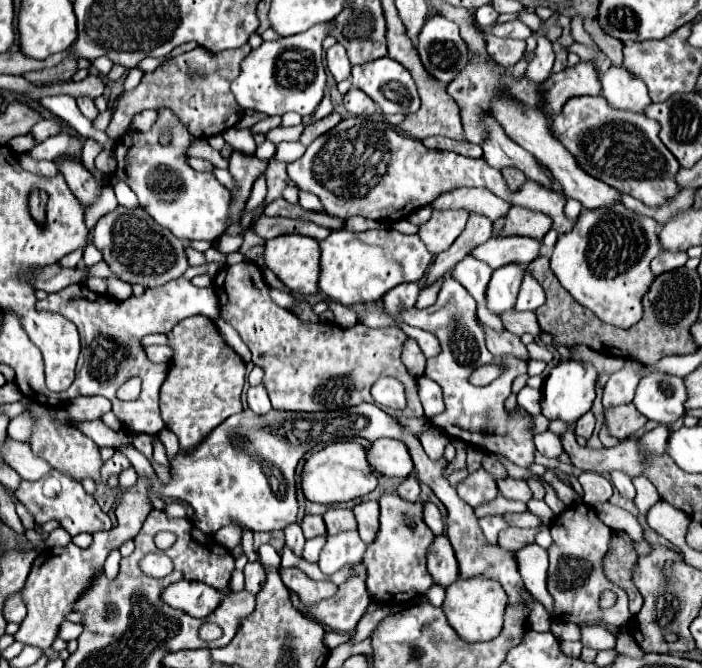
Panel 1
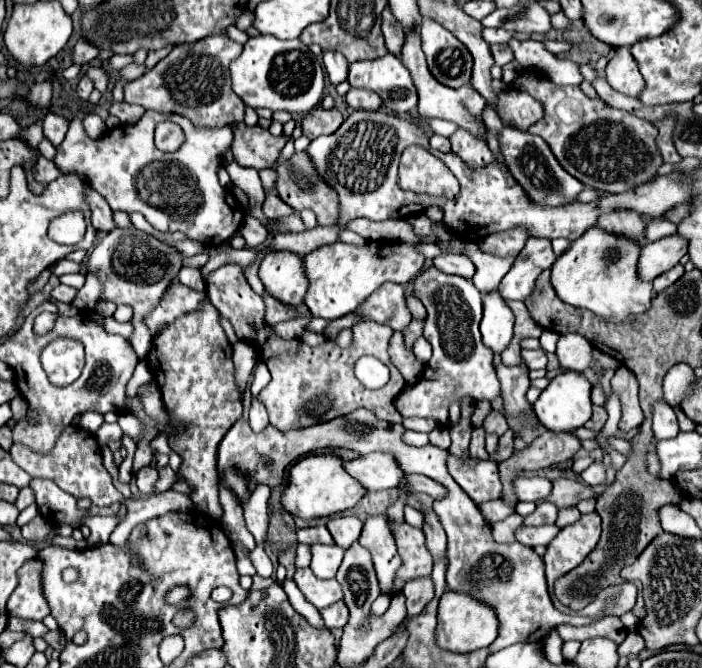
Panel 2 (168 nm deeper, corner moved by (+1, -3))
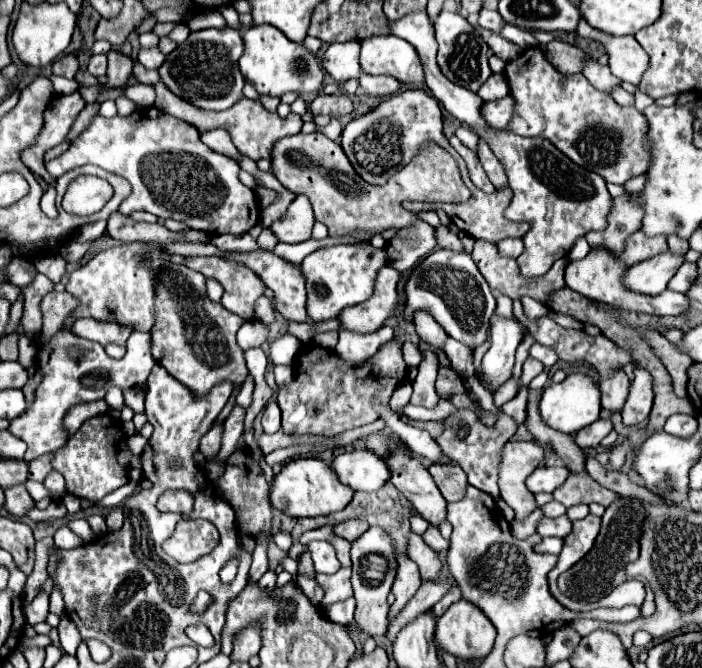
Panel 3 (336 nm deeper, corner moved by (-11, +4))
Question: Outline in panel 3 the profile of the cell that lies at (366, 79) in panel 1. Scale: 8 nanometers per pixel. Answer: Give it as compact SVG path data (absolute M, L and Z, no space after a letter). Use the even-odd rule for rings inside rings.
M390 34L362 40L360 66L368 74L390 74L402 84L424 82L422 64L412 44Z

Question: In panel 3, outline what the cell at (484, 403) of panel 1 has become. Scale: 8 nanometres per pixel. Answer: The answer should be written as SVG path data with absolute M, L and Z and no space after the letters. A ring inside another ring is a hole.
M436 248L418 266L406 282L406 304L402 316L412 322L414 312L426 310L446 330L446 334L470 348L478 348L488 338L490 316L494 314L496 300L488 288L488 282L472 262L468 252L452 252Z

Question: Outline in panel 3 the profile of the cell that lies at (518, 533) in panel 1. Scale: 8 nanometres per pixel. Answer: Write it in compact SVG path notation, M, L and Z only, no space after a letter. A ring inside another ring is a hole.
M560 516L560 518L542 518L542 522L538 524L538 534L540 536L558 536L558 538L566 538L572 530L572 522L568 520L568 516Z

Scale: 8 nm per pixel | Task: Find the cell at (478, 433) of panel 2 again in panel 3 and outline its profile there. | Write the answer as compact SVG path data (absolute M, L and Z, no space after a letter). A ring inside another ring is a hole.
M511 378L506 381L493 394L493 401L496 407L500 408L503 404L515 397L518 392L518 379Z

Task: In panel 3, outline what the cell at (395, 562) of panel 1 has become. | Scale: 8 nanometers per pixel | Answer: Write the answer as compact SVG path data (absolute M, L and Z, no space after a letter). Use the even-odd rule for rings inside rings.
M430 526L430 528L422 534L422 538L424 538L424 542L426 542L430 548L434 548L434 550L448 550L448 540L442 538L442 534L438 532L436 526Z

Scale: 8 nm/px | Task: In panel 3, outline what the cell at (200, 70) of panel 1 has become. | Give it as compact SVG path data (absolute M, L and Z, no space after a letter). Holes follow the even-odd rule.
M208 28L190 32L174 52L166 56L160 68L162 82L180 98L204 110L226 110L242 98L244 78L238 68L238 58L244 52L244 42L234 28Z

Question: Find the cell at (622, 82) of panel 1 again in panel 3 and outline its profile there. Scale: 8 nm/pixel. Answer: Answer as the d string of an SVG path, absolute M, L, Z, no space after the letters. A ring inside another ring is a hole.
M580 20L580 26L576 32L578 32L578 36L596 40L598 44L602 44L606 48L608 66L616 78L620 78L624 82L632 82L632 84L640 82L642 74L648 68L650 58L644 52L644 48L636 42L634 36L612 36L612 34L600 32L596 28L590 28L584 20Z

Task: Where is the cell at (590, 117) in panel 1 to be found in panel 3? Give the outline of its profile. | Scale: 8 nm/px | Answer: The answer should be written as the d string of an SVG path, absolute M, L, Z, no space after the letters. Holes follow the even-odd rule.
M526 48L504 68L510 96L516 100L506 132L550 140L578 166L604 176L606 182L624 184L632 176L646 174L650 154L644 148L648 124L634 106L618 106L610 94L598 92L582 74L562 76L544 56L542 48Z

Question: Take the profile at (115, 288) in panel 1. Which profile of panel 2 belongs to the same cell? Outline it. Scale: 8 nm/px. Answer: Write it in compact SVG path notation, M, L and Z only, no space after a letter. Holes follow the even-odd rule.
M86 273L86 283L78 291L78 297L72 301L72 305L86 311L86 307L92 307L100 299L100 293L102 293L100 279L96 279L96 275L92 275L92 273Z

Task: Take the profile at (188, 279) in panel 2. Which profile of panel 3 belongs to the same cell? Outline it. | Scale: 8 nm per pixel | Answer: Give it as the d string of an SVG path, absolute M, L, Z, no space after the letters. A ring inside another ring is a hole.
M206 279L206 293L208 294L208 298L210 298L210 300L219 303L223 292L224 290L222 286L216 282L216 280Z

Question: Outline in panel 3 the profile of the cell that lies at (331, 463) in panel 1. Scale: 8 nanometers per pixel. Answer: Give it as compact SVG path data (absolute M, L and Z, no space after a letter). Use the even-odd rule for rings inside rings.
M296 458L290 460L282 470L272 478L270 488L270 504L272 508L284 512L292 518L304 518L304 516L322 516L342 510L352 500L352 488L340 484L328 462L320 458Z

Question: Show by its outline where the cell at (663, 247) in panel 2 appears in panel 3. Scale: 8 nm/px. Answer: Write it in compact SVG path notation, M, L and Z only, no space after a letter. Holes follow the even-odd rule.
M670 250L664 254L658 254L650 260L644 260L642 264L630 266L624 276L624 286L632 292L658 296L666 290L670 278L676 274L680 264L684 262L684 256L676 256Z

